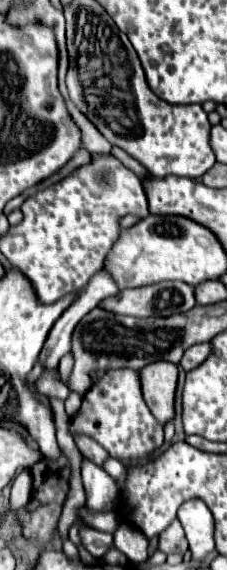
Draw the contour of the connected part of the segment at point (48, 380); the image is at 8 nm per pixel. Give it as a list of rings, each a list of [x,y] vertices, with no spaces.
[[[47,373],[47,375],[43,375],[39,381],[37,381],[37,385],[35,385],[35,389],[39,391],[39,393],[43,393],[43,395],[47,395],[47,397],[59,397],[59,399],[67,399],[67,395],[71,393],[63,383],[59,383],[59,381],[55,381],[53,379],[53,375],[51,373]]]

